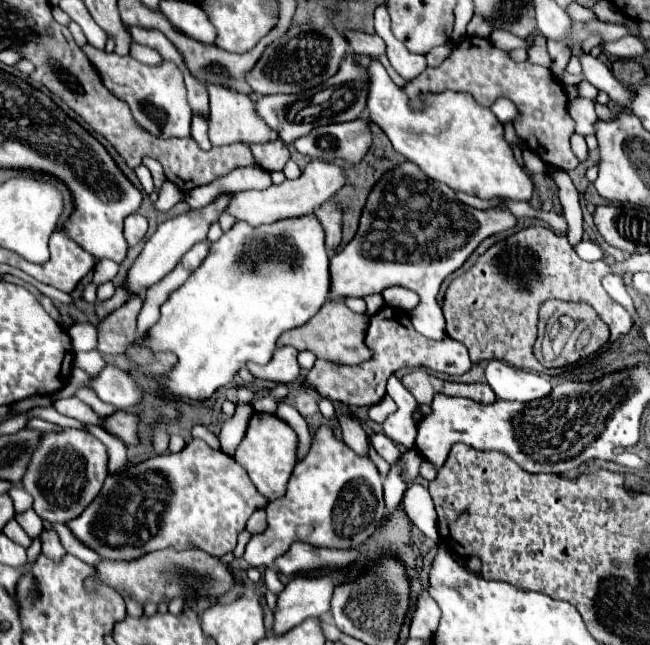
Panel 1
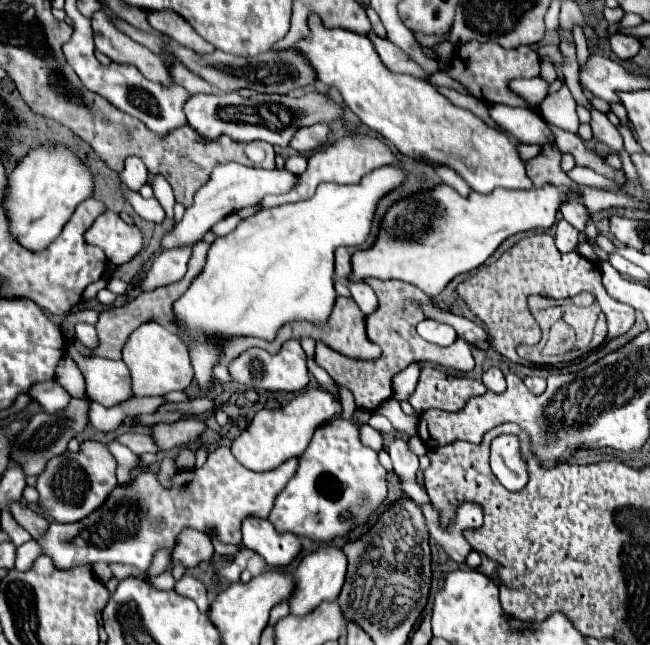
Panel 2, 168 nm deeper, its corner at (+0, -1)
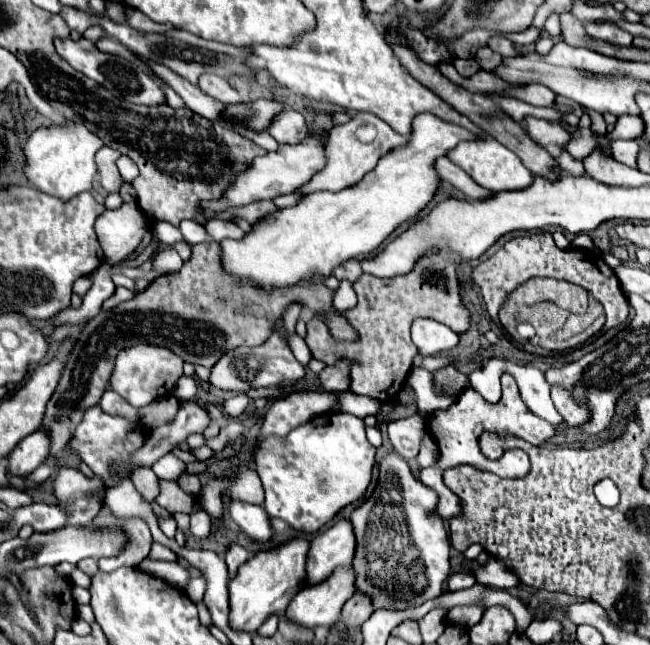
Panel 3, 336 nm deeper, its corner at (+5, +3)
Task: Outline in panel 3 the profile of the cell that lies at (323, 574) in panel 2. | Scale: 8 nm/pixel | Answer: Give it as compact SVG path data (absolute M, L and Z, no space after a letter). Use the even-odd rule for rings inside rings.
M350 518L338 520L334 526L324 530L312 540L308 552L308 584L326 580L334 568L352 564L356 552L356 536L352 534Z

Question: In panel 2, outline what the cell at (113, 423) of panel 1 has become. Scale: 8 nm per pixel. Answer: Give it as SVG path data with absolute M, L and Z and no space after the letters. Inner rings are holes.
M181 418L171 424L159 422L159 424L149 426L149 434L161 452L171 450L171 448L189 446L203 430L205 430L205 424L195 418Z

